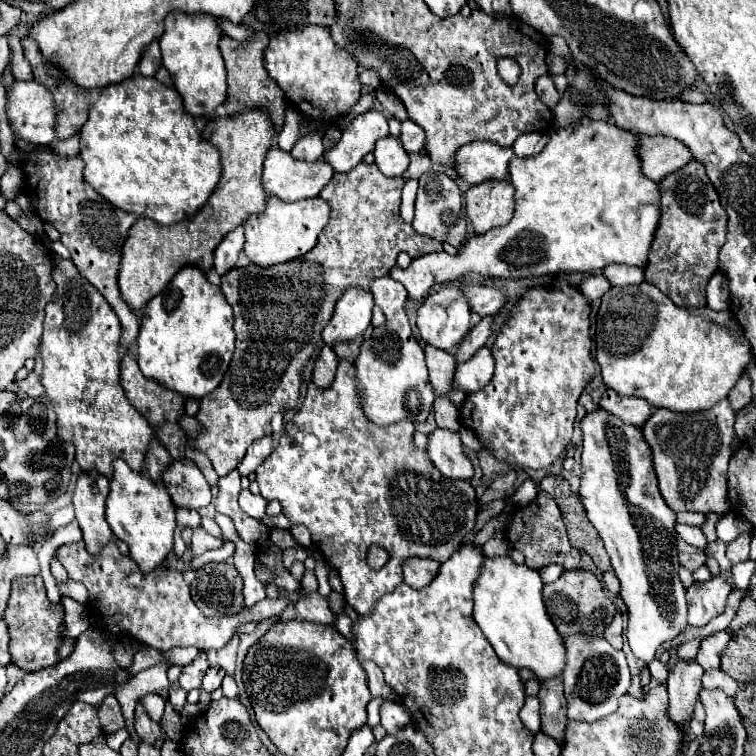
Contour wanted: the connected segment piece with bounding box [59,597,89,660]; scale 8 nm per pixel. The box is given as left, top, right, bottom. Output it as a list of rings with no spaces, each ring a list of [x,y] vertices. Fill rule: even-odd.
[[[62,597],[61,603],[65,610],[65,627],[63,631],[63,646],[59,650],[59,658],[67,658],[75,646],[75,640],[79,634],[83,634],[89,628],[89,612],[83,604],[69,598]]]

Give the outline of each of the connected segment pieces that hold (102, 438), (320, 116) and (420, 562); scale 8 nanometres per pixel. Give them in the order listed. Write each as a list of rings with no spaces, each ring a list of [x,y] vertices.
[[[59,256],[53,258],[53,280],[57,284],[57,292],[53,300],[45,306],[45,322],[41,336],[41,356],[43,356],[43,374],[41,382],[45,386],[47,398],[55,404],[57,412],[57,434],[61,440],[71,442],[75,446],[75,460],[79,462],[83,472],[99,472],[105,478],[111,478],[111,462],[123,458],[131,470],[141,472],[147,448],[157,440],[155,428],[129,404],[125,392],[119,384],[119,366],[121,366],[121,350],[119,350],[119,318],[111,310],[109,302],[91,286],[75,268],[71,260],[63,260]]]
[[[305,26],[295,32],[269,36],[263,62],[269,78],[277,82],[285,98],[293,102],[307,120],[333,124],[339,116],[345,116],[361,96],[359,64],[351,54],[335,46],[327,26]]]
[[[409,558],[403,564],[403,580],[411,588],[423,588],[433,582],[433,578],[437,576],[437,570],[439,570],[439,562],[435,560]]]

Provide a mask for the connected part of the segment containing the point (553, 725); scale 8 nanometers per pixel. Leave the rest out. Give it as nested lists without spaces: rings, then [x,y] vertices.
[[[553,678],[541,684],[539,690],[541,700],[541,732],[555,738],[559,746],[565,742],[565,726],[567,726],[567,706],[563,696],[563,682],[561,678]]]

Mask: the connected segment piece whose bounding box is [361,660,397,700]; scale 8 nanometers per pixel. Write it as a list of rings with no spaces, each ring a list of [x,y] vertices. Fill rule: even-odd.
[[[363,660],[361,666],[363,666],[363,670],[367,672],[367,684],[369,684],[371,694],[373,694],[373,696],[383,696],[383,698],[387,698],[387,700],[395,700],[397,694],[385,684],[381,668],[379,668],[375,662],[369,662],[369,660]]]

